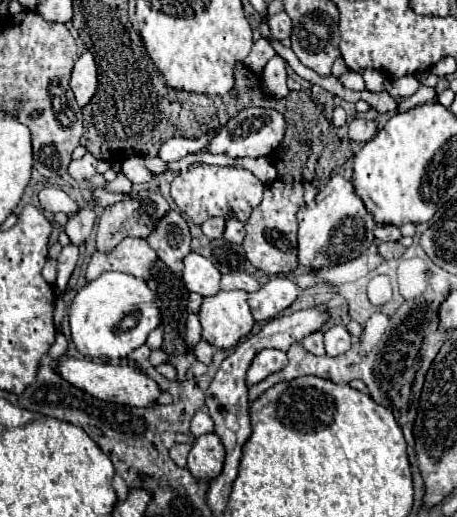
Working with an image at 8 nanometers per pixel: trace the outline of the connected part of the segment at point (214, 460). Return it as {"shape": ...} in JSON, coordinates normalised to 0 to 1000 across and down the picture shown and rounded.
{"shape":[[[449,838],[427,849],[414,872],[409,907],[431,919],[431,926],[470,926],[484,915],[492,892],[492,865],[475,838]]]}

